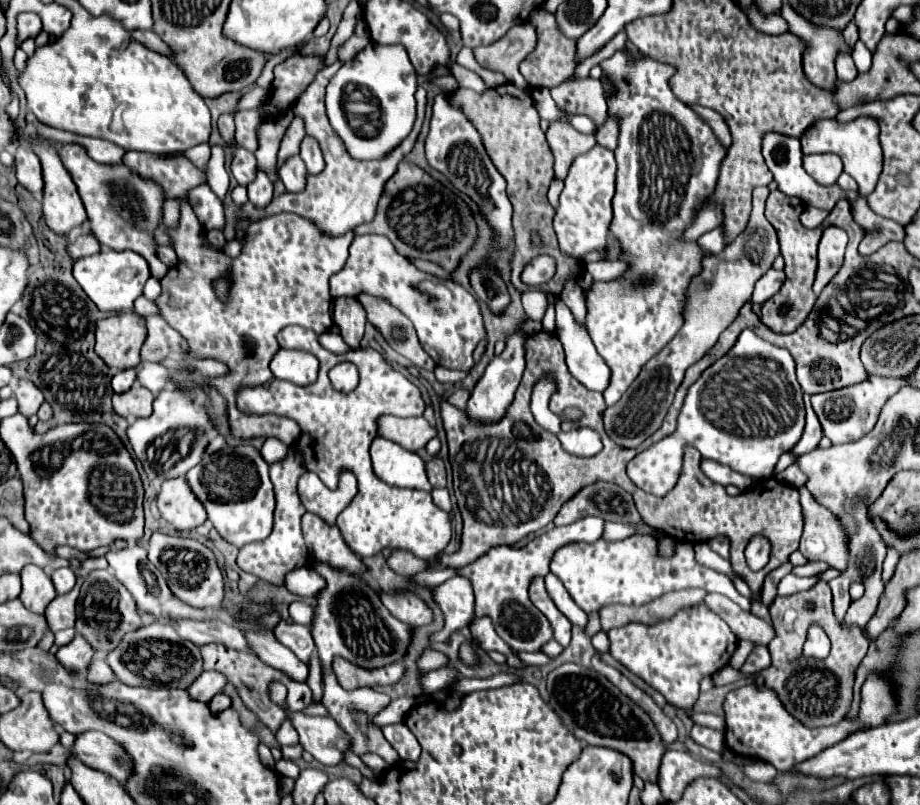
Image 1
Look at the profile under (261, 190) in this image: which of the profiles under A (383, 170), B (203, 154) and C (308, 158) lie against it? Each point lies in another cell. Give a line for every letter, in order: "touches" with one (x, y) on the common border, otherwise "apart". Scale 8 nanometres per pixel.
A: touches (260, 208)
B: apart
C: apart

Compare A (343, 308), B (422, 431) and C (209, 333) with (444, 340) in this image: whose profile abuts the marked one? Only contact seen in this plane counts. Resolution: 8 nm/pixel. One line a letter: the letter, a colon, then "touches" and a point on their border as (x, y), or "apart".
A: touches (346, 295)
B: apart
C: touches (340, 269)

